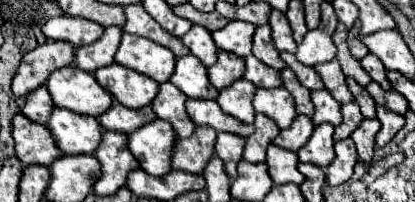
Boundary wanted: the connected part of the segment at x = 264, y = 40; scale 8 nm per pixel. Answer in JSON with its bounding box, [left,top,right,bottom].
[253,25,285,71]

